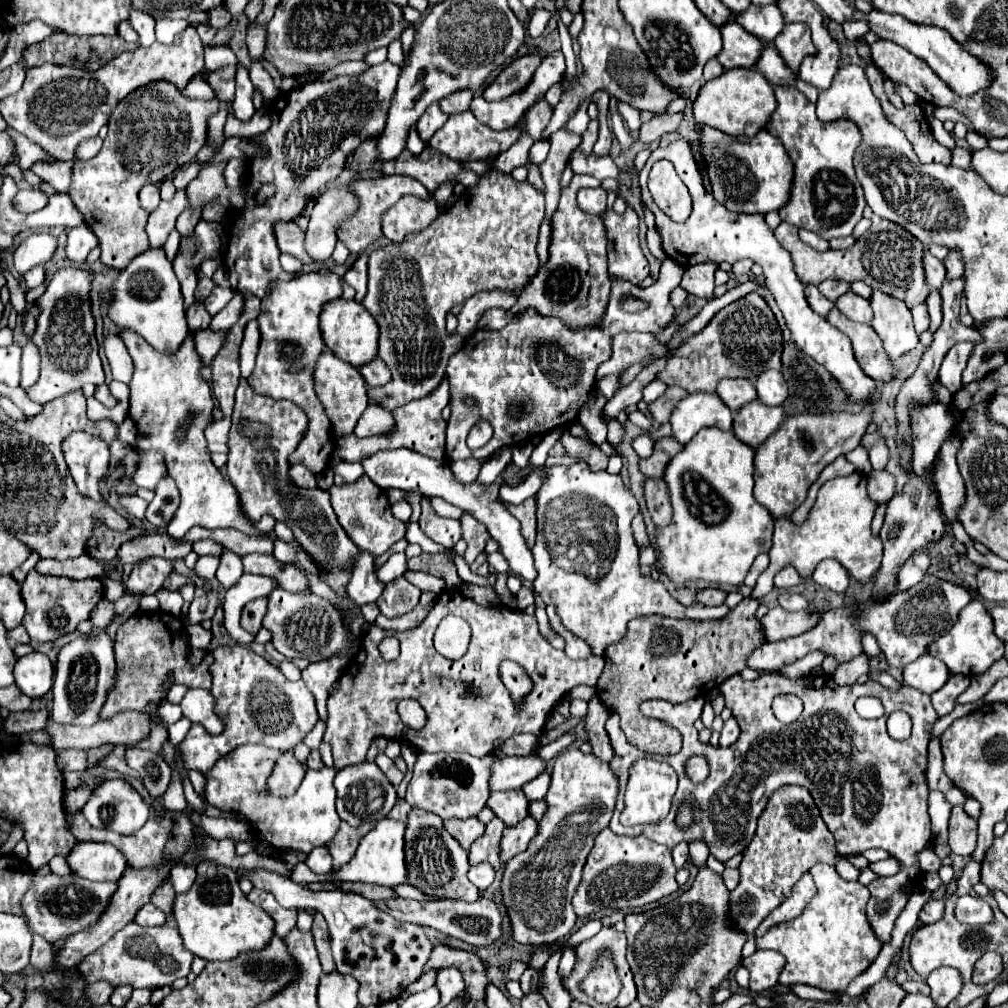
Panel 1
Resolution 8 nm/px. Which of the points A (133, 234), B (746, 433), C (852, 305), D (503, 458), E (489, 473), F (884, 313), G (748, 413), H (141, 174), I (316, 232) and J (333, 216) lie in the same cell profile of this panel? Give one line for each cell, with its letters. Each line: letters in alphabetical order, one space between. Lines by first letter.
A H
B G
C
D E
F
I J

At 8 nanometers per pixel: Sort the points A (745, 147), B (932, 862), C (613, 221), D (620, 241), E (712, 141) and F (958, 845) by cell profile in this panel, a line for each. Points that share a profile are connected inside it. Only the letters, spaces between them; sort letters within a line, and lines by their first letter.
A E
B
C D
F

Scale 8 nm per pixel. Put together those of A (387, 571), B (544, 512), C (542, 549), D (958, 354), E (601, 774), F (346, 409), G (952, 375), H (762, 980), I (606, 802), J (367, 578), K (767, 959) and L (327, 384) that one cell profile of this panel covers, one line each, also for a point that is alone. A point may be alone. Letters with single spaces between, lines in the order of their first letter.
A
B C
D G
E I
F L
H K
J

